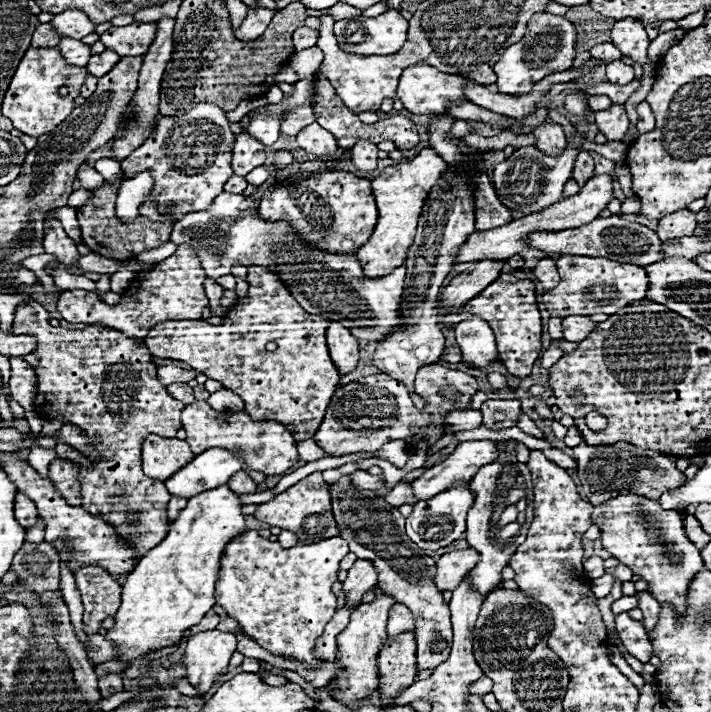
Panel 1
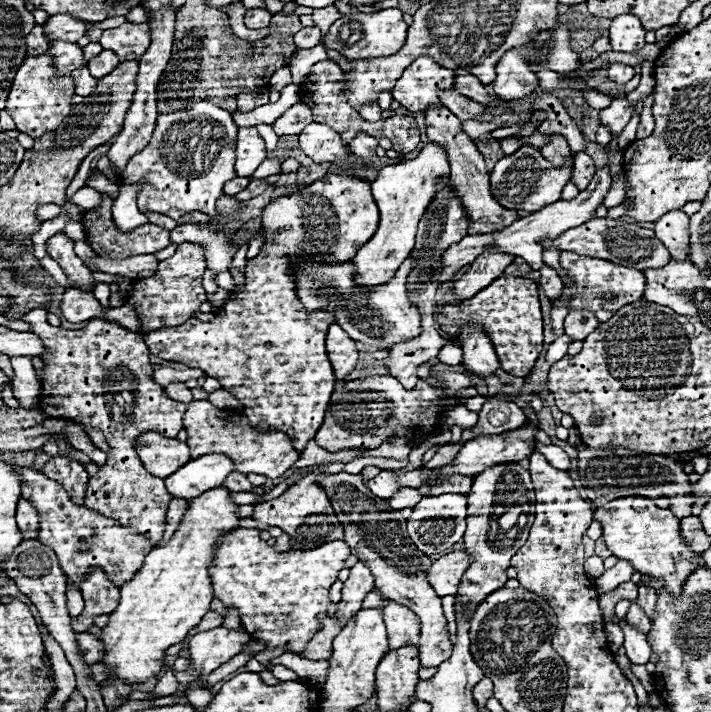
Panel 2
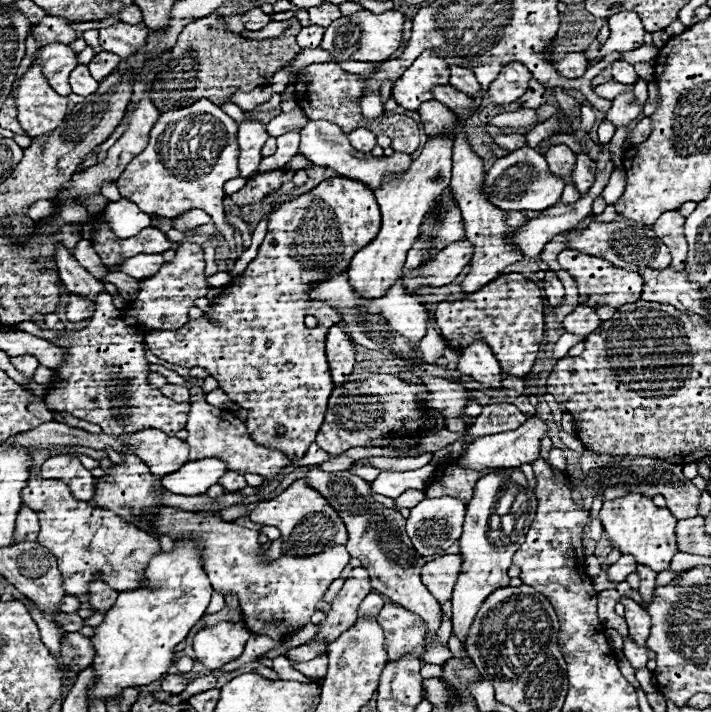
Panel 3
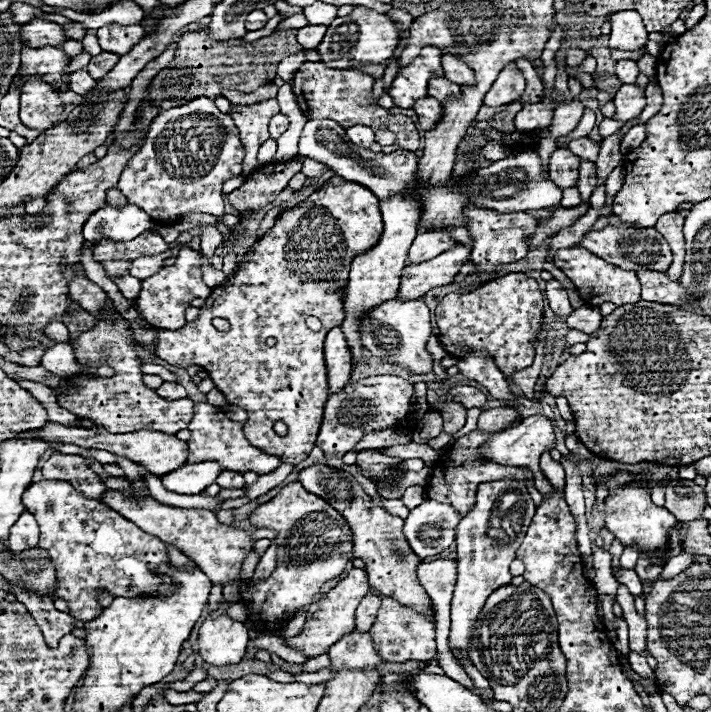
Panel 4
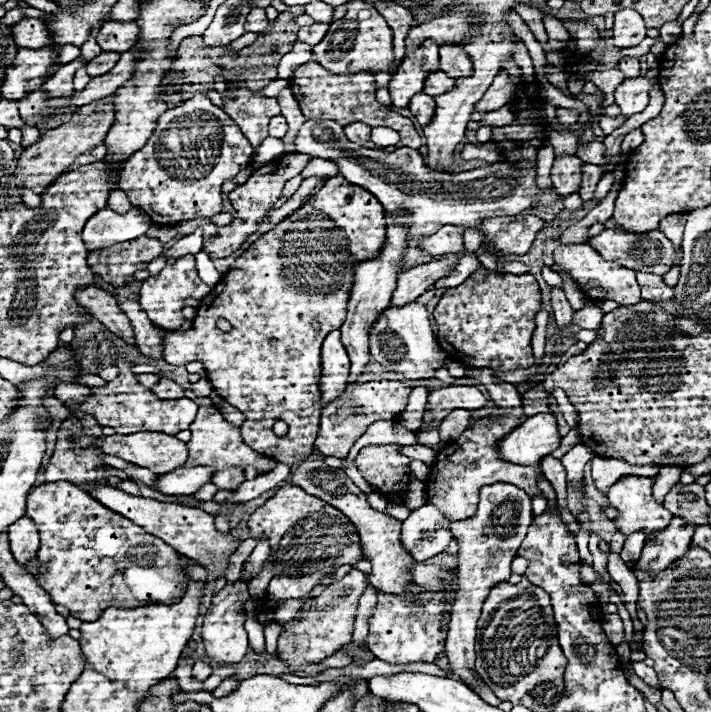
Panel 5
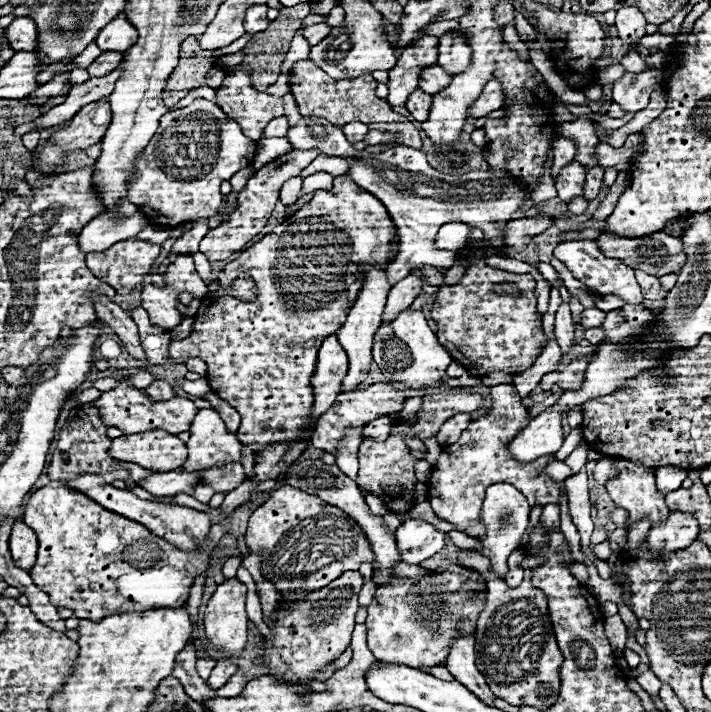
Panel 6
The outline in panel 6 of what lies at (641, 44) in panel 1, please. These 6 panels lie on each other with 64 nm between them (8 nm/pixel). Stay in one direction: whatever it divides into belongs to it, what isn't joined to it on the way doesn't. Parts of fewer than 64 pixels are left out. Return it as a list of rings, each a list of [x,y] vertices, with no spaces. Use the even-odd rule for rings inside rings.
[[[626,6],[618,10],[616,28],[626,44],[636,44],[646,34],[646,20],[636,6]]]

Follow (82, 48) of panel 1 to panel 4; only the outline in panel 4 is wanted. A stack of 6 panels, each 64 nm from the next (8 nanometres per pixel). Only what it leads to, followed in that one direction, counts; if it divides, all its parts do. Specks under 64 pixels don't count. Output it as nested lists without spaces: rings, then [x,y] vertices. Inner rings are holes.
[[[46,46],[46,48],[22,48],[22,66],[18,70],[18,90],[24,86],[24,80],[32,76],[40,76],[44,82],[54,84],[60,82],[70,58],[64,56],[62,48]]]

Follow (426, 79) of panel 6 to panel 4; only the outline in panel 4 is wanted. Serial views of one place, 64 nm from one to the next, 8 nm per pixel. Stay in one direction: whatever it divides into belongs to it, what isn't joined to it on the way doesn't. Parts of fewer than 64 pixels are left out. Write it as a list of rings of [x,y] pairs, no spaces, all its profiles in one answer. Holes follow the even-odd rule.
[[[444,76],[432,78],[428,82],[428,96],[434,96],[436,100],[444,100],[444,98],[450,98],[450,96],[460,96],[460,86],[452,84]]]

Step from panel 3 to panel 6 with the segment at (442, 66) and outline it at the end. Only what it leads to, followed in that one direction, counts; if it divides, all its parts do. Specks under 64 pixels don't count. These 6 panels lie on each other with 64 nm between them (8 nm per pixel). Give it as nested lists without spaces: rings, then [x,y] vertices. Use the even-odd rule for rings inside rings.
[[[422,36],[412,46],[406,46],[398,56],[398,62],[388,72],[388,104],[404,106],[412,90],[418,88],[418,74],[422,68],[436,64],[438,60],[438,38]]]

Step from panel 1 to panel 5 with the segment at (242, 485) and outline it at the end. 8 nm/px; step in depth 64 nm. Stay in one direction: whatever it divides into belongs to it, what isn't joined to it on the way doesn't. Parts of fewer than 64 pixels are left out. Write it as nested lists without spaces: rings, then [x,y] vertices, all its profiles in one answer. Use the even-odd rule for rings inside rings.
[[[224,468],[212,474],[212,484],[216,484],[218,490],[236,490],[244,480],[242,468]]]

